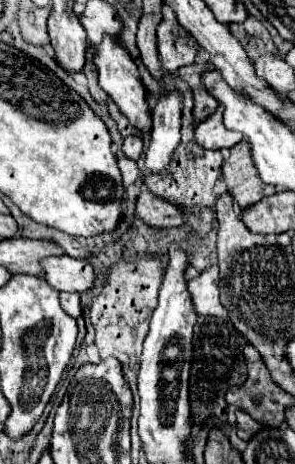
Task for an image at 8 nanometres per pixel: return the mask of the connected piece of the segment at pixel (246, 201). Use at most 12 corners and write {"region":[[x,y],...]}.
{"region":[[247,139],[221,165],[241,211],[277,191],[255,173]]}

